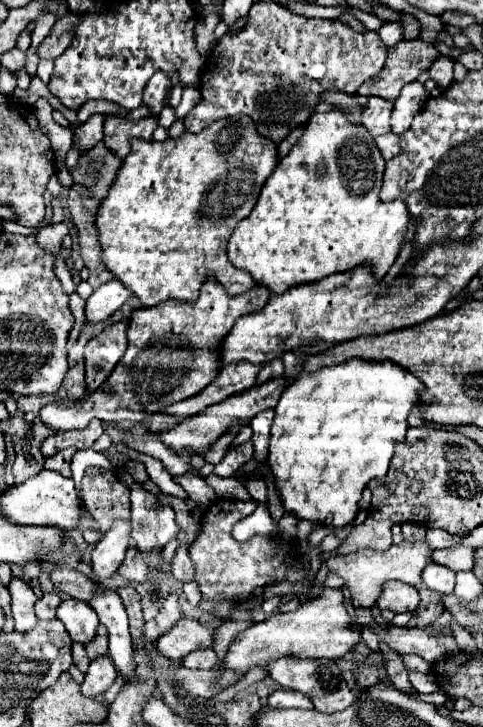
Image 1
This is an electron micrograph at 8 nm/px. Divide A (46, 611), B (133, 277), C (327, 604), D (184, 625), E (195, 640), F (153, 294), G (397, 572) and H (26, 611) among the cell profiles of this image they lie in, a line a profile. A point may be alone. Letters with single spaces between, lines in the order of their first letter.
A
B F
C
D E
G
H

